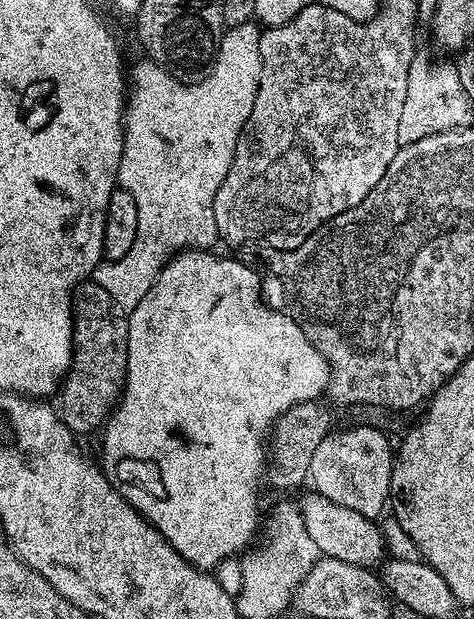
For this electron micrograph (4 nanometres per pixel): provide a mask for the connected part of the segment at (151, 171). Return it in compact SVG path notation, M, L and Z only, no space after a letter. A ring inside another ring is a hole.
M247 21L231 27L227 31L226 36L222 38L222 43L218 47L218 54L214 57L214 62L210 65L210 70L199 83L182 83L176 77L172 77L160 65L156 65L149 57L142 57L135 67L131 66L128 71L128 98L126 101L126 109L124 112L124 122L122 124L122 156L120 157L120 169L118 170L117 186L121 190L132 193L132 201L136 201L136 241L132 241L132 249L128 249L128 253L124 253L124 257L103 261L96 265L92 281L96 285L100 285L100 289L104 289L108 293L108 297L112 297L112 301L116 301L116 305L123 313L129 313L134 310L136 305L140 305L140 301L144 301L144 293L148 293L148 289L152 289L152 285L158 279L163 267L174 258L175 255L187 250L205 251L213 248L213 243L219 242L220 236L216 229L216 213L214 212L214 202L216 201L216 193L220 189L220 185L224 181L224 177L228 177L228 169L234 163L234 150L239 143L242 127L248 121L248 117L252 113L252 105L256 101L256 89L260 85L260 37L262 31L259 24L254 21Z

